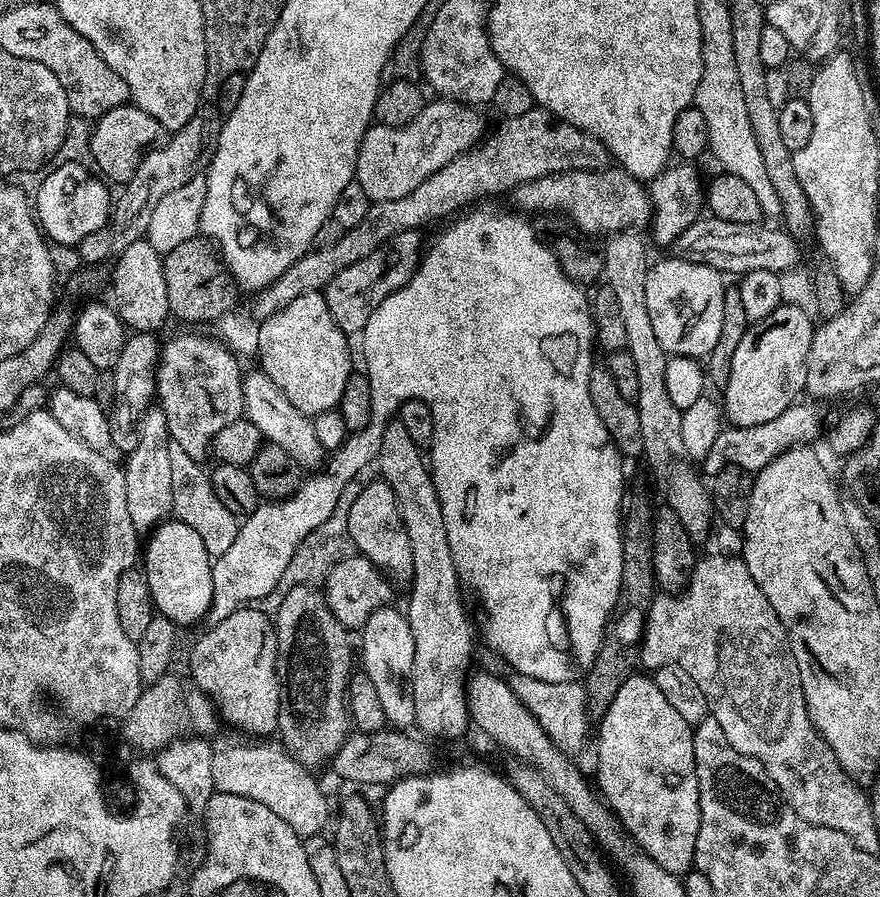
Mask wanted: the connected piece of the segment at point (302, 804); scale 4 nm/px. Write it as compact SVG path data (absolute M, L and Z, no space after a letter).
M230 746L217 749L211 769L217 792L252 798L269 807L302 838L319 835L328 820L328 802L313 776L287 752L272 746Z

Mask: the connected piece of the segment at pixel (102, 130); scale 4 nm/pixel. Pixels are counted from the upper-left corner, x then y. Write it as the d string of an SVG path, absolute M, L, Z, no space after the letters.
M129 102L120 104L114 110L106 110L106 114L95 117L92 137L88 140L88 148L92 151L92 160L96 163L95 171L105 181L116 186L123 186L138 170L142 158L165 139L166 129L163 128L146 110L137 108Z

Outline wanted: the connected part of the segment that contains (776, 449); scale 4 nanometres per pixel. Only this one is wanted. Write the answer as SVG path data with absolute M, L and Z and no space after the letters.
M797 402L790 405L778 418L770 418L770 422L762 422L762 426L746 426L745 428L721 427L718 438L714 438L714 446L705 454L702 461L702 472L705 477L717 476L726 466L738 466L753 474L764 467L778 454L791 448L811 445L812 440L820 436L820 416L808 404Z

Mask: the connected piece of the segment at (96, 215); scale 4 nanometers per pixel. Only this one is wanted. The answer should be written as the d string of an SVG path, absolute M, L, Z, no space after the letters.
M64 164L61 168L54 169L41 182L36 196L34 192L35 219L40 225L41 232L53 245L76 246L80 240L86 238L86 234L103 229L109 223L109 185L99 175L89 172L80 164Z

